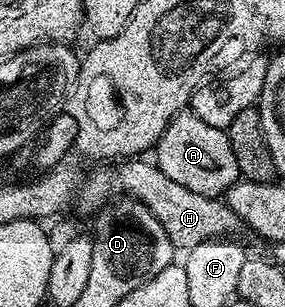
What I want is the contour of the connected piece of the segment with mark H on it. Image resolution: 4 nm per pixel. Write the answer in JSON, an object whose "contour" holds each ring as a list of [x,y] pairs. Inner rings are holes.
{"contour":[[[124,160],[113,170],[96,170],[88,179],[79,183],[74,199],[75,209],[80,209],[88,216],[95,215],[96,211],[107,206],[117,196],[127,196],[136,198],[166,228],[166,236],[170,236],[173,247],[177,251],[187,252],[198,248],[198,244],[209,242],[215,238],[226,238],[236,236],[239,230],[245,229],[244,222],[235,212],[229,208],[227,201],[210,196],[198,196],[198,192],[190,192],[190,188],[182,188],[178,180],[170,180],[166,172],[162,172],[160,167],[151,161],[144,160]]]}

